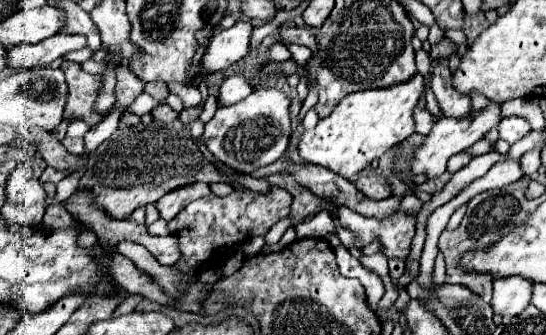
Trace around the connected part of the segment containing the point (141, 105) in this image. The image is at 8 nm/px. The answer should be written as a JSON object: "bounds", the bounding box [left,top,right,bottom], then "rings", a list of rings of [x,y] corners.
{"bounds":[123,93,159,115],"rings":[[[141,93],[137,99],[135,99],[135,103],[131,103],[127,109],[125,109],[125,113],[123,115],[127,115],[127,113],[135,113],[135,115],[145,115],[145,113],[149,113],[155,105],[159,105],[159,101],[155,101],[151,95],[147,95],[147,93]]]}

